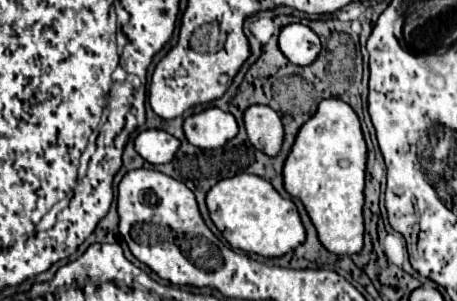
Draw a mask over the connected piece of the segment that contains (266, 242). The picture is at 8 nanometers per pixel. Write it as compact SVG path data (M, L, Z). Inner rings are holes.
M236 175L218 181L206 195L208 211L216 227L232 247L258 253L262 257L282 257L306 241L306 229L300 221L296 205L284 199L270 181L258 175Z

